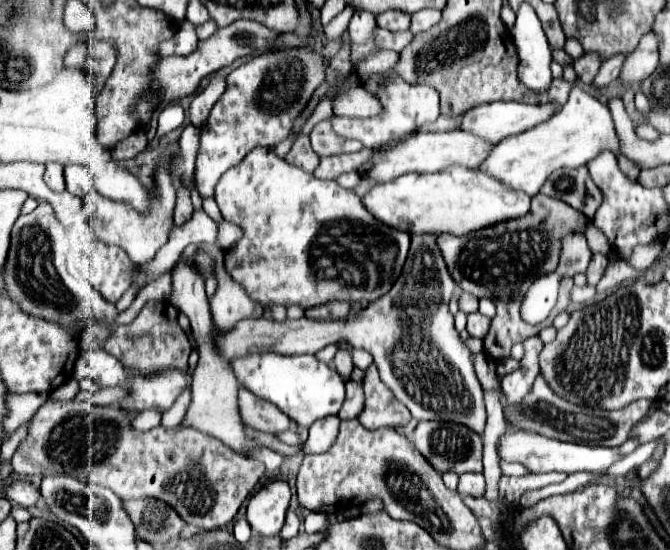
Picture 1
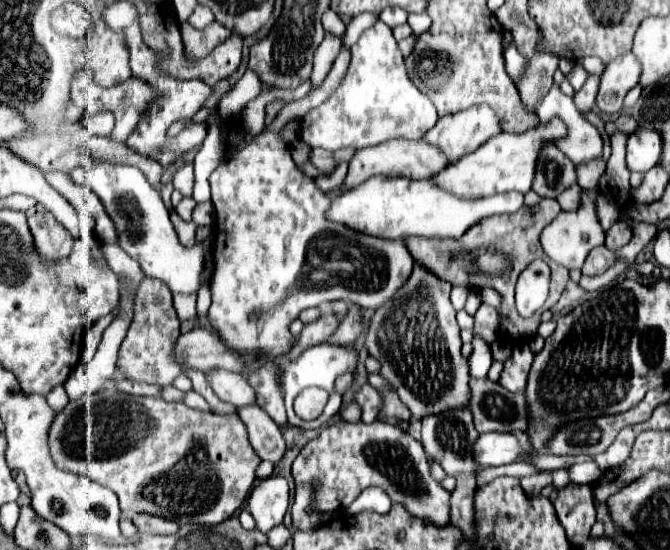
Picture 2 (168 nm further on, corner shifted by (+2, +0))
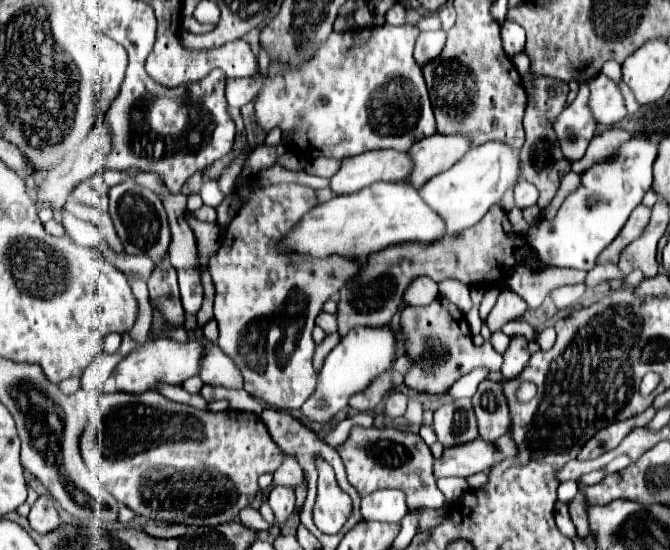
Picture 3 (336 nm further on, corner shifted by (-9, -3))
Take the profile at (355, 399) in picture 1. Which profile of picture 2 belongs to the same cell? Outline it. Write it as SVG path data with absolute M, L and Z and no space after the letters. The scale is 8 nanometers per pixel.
M363 384L359 390L355 390L351 402L361 408L361 420L363 422L373 422L377 416L377 410L381 406L379 392L369 384Z

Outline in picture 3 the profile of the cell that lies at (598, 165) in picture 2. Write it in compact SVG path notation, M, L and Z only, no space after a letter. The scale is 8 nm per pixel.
M580 85L578 97L568 107L564 107L564 111L554 121L554 131L560 149L564 151L564 157L570 161L576 161L584 155L596 131L596 121L586 105L588 93L588 85Z

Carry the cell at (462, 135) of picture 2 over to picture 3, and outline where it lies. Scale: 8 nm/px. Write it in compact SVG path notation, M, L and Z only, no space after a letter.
M432 135L416 141L408 155L414 163L412 175L408 175L406 183L412 183L414 187L424 185L434 175L446 171L456 161L460 161L466 151L470 149L470 141L462 135Z

